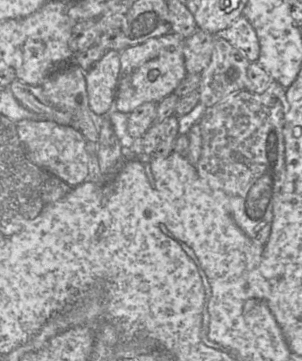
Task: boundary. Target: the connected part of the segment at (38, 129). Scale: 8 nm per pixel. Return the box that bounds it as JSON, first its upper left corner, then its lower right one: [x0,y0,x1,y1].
[16,120,88,187]

